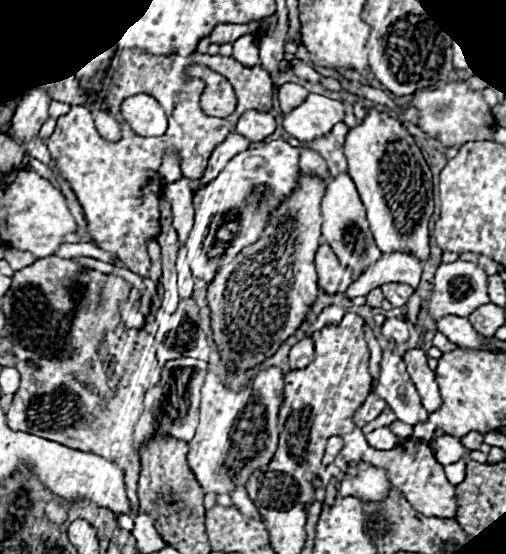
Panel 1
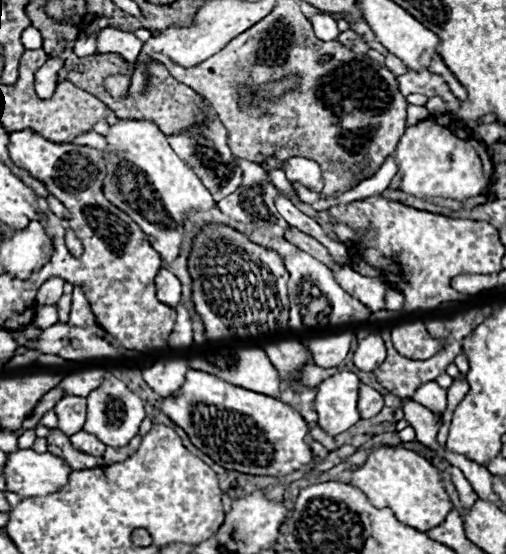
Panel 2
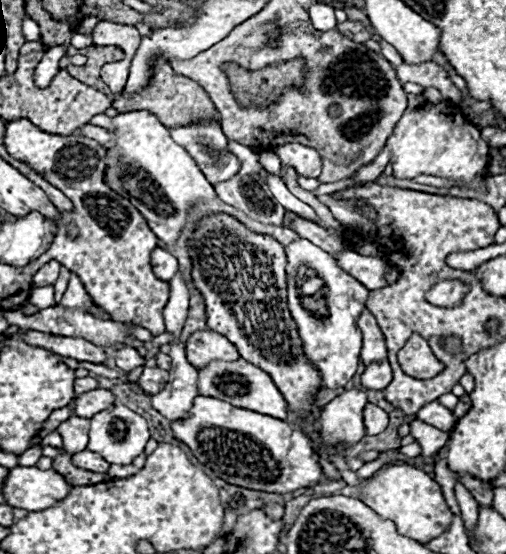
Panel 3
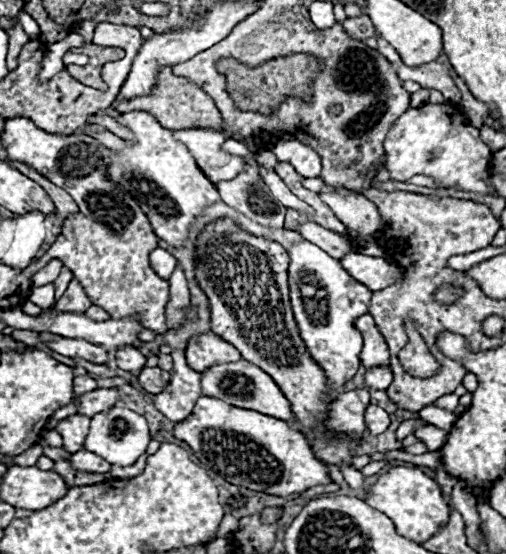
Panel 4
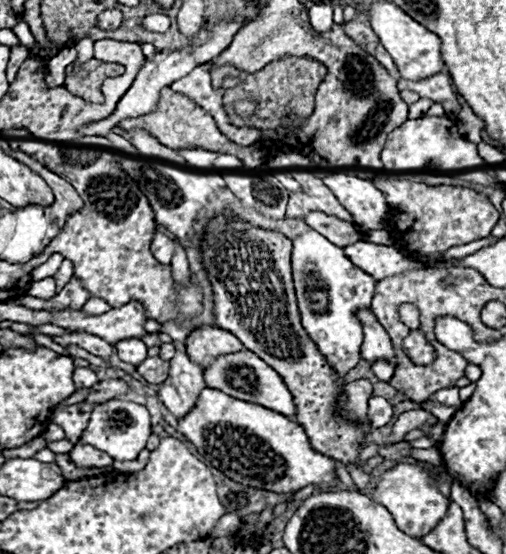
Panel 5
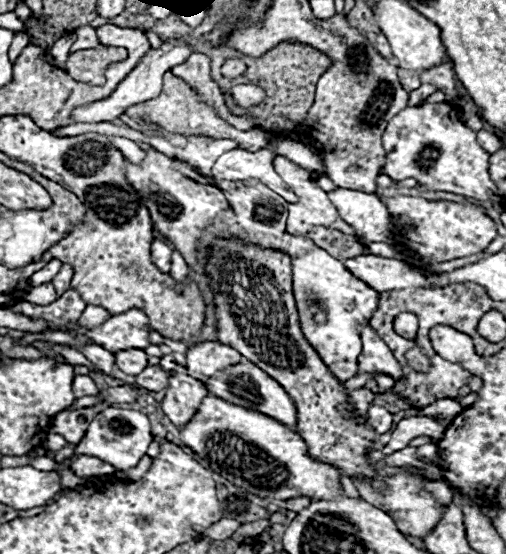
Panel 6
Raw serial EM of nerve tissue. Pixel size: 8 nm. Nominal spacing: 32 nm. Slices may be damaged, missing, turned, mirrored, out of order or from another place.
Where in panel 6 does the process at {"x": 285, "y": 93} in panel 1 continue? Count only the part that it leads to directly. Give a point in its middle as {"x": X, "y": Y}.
{"x": 378, "y": 416}

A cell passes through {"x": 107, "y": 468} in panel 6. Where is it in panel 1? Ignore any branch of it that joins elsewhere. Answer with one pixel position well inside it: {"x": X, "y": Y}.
{"x": 499, "y": 295}

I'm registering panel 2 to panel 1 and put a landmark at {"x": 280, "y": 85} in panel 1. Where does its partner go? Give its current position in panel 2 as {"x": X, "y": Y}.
{"x": 383, "y": 399}

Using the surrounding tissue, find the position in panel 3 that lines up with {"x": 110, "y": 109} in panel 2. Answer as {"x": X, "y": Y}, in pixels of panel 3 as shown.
{"x": 108, "y": 100}

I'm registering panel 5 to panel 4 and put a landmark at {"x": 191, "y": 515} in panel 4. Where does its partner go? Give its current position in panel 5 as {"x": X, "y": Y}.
{"x": 191, "y": 512}

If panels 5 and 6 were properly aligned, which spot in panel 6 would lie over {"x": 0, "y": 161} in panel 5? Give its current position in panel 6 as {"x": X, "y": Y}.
{"x": 0, "y": 170}

